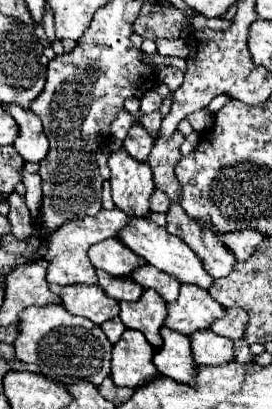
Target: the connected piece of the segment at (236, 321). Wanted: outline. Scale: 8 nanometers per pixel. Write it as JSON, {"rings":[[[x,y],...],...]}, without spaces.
{"rings":[[[230,307],[230,309],[226,309],[226,317],[214,321],[214,325],[210,325],[210,329],[222,337],[236,341],[236,339],[242,339],[246,321],[248,321],[248,313],[244,313],[238,307]]]}

